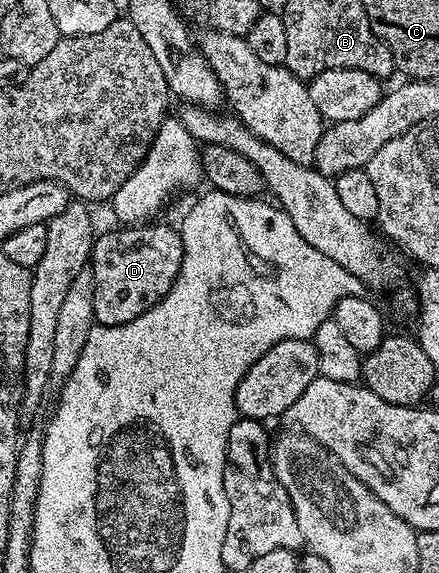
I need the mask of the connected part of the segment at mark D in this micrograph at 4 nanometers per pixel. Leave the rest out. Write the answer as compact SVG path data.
M132 224L112 230L92 243L90 269L94 276L94 316L102 326L121 326L157 306L173 286L182 264L182 234L168 226Z

